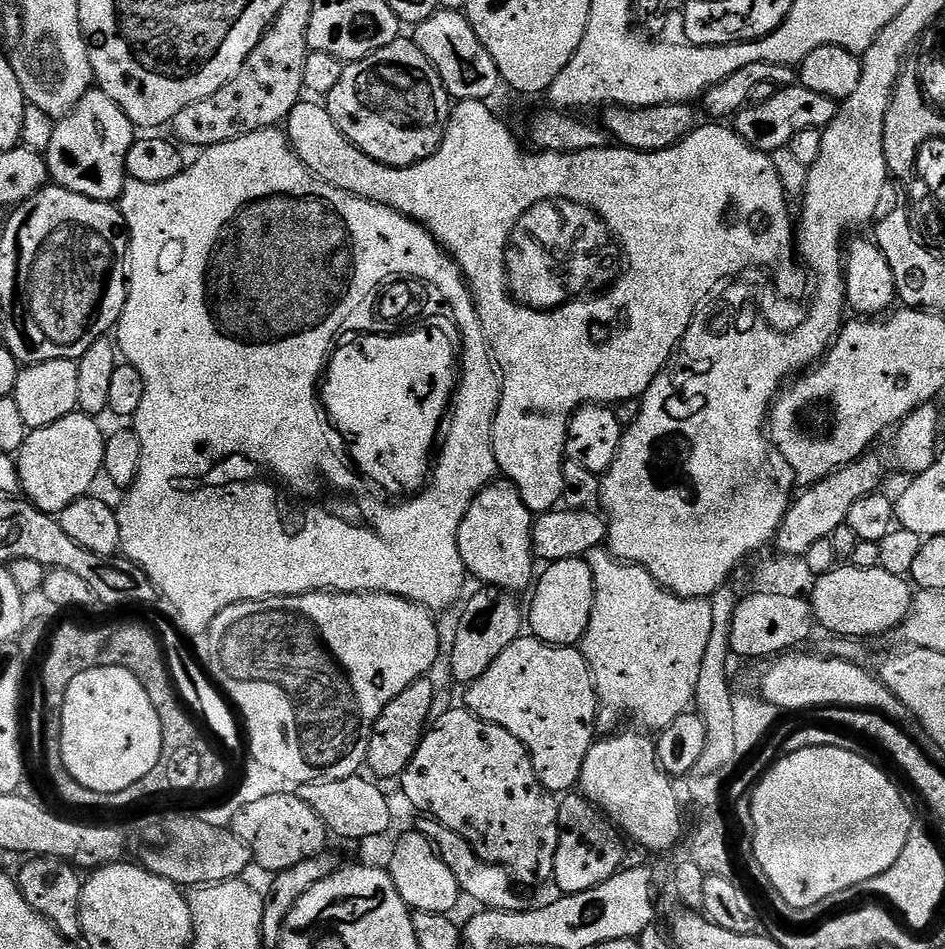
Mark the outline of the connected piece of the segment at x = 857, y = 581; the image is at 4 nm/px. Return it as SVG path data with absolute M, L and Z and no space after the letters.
M837 566L815 577L810 591L813 617L840 636L876 636L891 628L899 629L911 609L913 585L905 577L895 576L879 566L847 567Z

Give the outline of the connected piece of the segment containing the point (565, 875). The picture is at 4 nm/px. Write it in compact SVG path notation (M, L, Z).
M568 794L559 801L558 822L560 841L556 855L554 884L564 894L581 892L606 882L615 872L625 867L625 837L619 828L583 794Z

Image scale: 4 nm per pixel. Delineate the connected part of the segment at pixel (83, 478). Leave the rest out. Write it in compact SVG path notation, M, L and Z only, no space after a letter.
M77 410L50 426L29 431L15 457L16 473L20 475L20 488L28 503L43 512L58 514L62 510L66 510L66 506L70 506L76 500L81 500L83 496L87 496L93 491L92 483L98 478L101 479L102 476L106 443L106 432L96 425L96 420L95 415Z

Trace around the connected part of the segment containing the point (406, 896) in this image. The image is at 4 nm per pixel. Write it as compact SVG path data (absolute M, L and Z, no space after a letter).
M409 830L396 840L392 848L392 864L390 871L394 878L394 886L398 886L398 894L406 901L409 909L417 912L455 913L456 903L462 900L460 883L448 863L440 857L440 853L421 832Z

